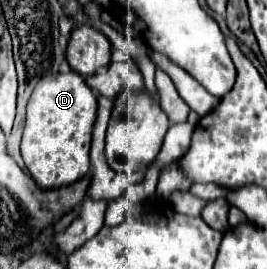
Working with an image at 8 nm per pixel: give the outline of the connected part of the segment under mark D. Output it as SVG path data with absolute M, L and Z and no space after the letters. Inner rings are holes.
M77 72L45 76L45 80L37 84L27 104L21 154L39 188L63 188L89 176L89 146L95 114L97 98Z

